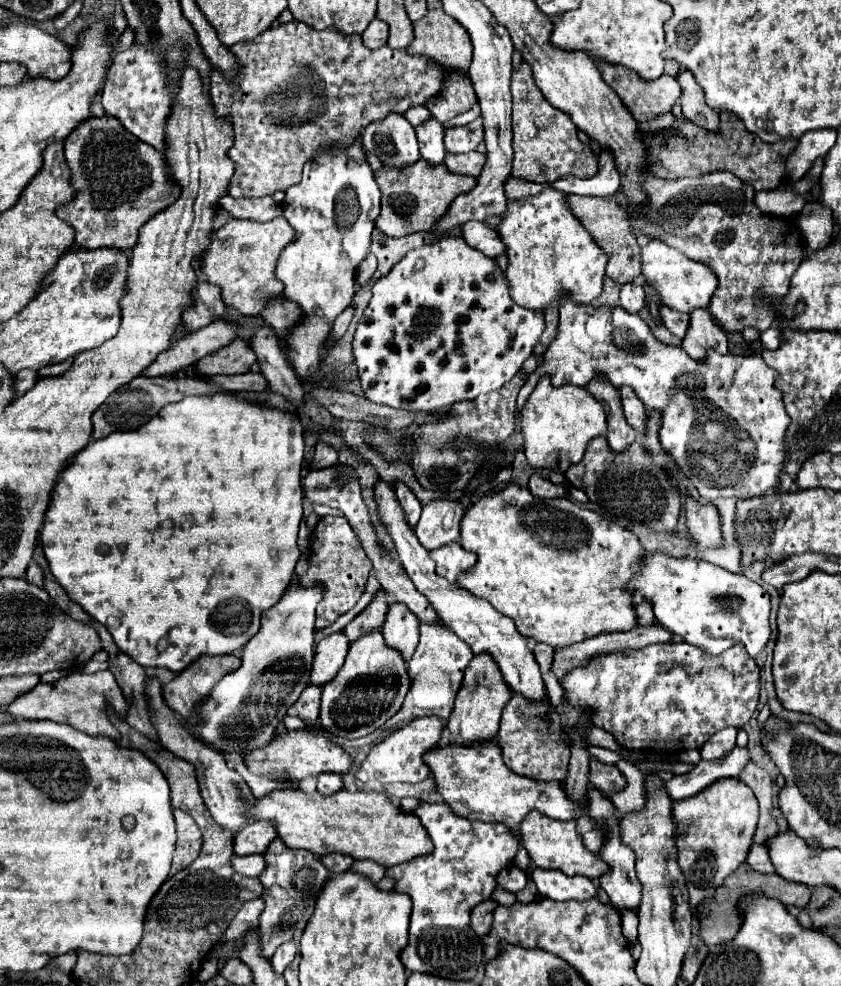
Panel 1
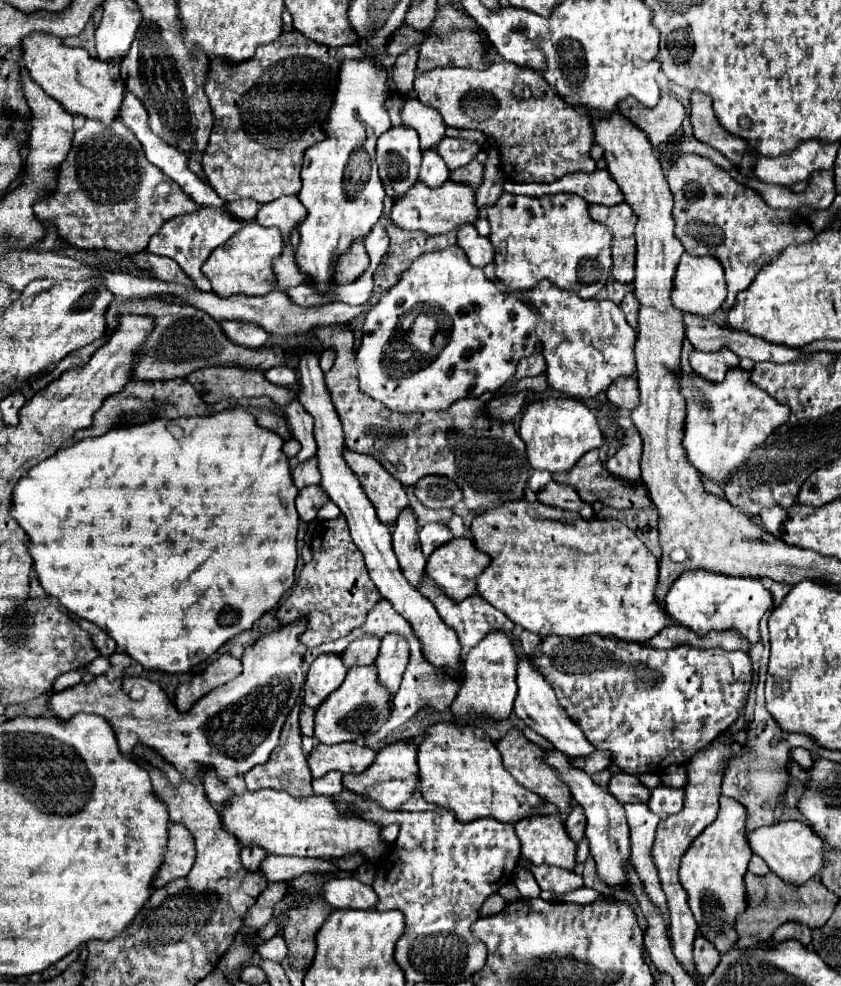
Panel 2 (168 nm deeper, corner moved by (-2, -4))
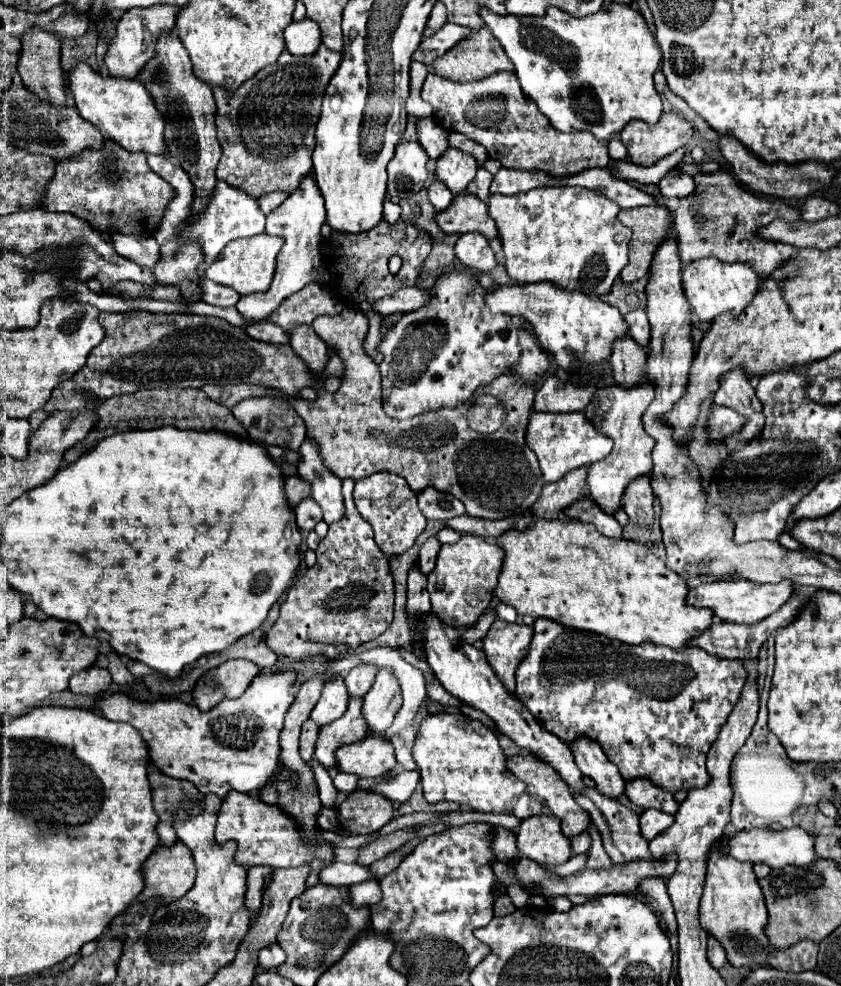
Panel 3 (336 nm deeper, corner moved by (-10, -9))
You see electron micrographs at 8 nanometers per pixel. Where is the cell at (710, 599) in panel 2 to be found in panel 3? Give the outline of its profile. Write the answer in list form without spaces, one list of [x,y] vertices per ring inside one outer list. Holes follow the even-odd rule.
[[[713,581],[713,583],[701,583],[693,589],[689,589],[687,605],[693,607],[707,607],[713,609],[715,617],[719,617],[723,623],[743,623],[753,625],[775,613],[779,607],[783,607],[793,593],[791,581],[781,581],[775,585],[759,585],[751,581]]]

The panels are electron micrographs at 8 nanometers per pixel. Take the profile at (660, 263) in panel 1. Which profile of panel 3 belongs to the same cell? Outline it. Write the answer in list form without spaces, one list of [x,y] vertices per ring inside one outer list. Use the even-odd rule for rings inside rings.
[[[707,257],[695,263],[687,263],[683,267],[683,289],[693,305],[695,315],[701,321],[713,321],[717,315],[725,311],[735,311],[735,313],[743,311],[745,305],[753,299],[759,285],[761,279],[745,263],[723,263],[719,259]]]

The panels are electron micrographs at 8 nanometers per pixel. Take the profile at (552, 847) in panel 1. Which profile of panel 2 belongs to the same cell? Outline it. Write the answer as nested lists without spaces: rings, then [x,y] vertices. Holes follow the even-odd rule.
[[[537,814],[515,824],[521,842],[521,856],[533,864],[549,864],[565,870],[575,868],[575,842],[555,814]]]

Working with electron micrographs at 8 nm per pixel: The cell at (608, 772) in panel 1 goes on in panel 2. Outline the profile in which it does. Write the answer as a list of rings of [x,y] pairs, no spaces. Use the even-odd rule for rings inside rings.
[[[625,772],[611,776],[609,792],[621,804],[627,804],[627,802],[645,802],[647,804],[647,800],[651,798],[651,790],[645,788],[643,782],[637,776],[631,776],[631,774],[625,774]]]

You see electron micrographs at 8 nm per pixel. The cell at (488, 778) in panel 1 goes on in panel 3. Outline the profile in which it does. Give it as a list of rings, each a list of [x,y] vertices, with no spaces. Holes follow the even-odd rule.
[[[439,713],[423,719],[413,745],[413,757],[421,773],[423,795],[429,803],[453,801],[481,813],[511,813],[511,805],[527,789],[521,779],[507,771],[495,733],[463,713]]]

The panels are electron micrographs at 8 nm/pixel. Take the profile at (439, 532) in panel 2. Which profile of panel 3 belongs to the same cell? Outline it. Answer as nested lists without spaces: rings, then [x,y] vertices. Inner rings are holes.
[[[429,537],[429,539],[423,543],[423,547],[421,547],[421,551],[419,551],[419,559],[417,559],[419,569],[421,569],[423,573],[431,573],[431,571],[433,571],[439,549],[441,549],[441,541],[439,541],[437,537]]]

